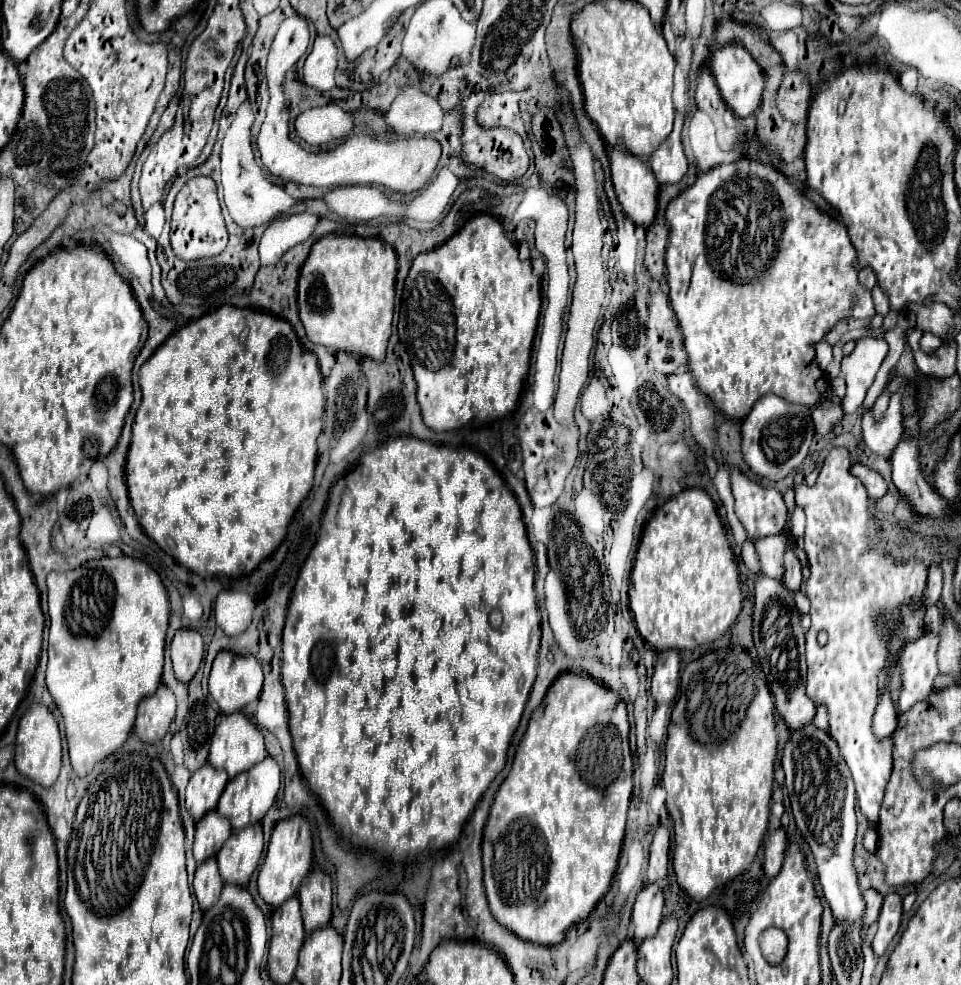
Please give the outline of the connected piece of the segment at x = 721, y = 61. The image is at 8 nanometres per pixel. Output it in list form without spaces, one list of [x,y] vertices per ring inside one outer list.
[[[729,42],[729,44],[713,50],[711,58],[709,58],[709,68],[711,68],[711,74],[715,76],[715,82],[721,90],[725,104],[737,116],[745,118],[759,108],[761,94],[763,94],[763,70],[757,64],[757,60],[739,42]]]

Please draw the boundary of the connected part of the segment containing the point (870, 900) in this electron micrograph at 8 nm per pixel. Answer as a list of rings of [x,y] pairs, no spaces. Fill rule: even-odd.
[[[865,890],[863,900],[867,904],[863,922],[865,922],[865,926],[869,926],[871,922],[875,922],[879,918],[879,912],[881,912],[881,906],[883,906],[883,896],[877,890]]]

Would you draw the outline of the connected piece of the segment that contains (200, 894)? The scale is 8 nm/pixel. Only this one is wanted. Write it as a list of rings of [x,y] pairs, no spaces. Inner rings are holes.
[[[207,858],[205,862],[201,862],[195,870],[195,878],[193,878],[193,890],[197,896],[197,902],[203,910],[207,910],[209,906],[213,906],[219,898],[219,890],[223,888],[223,880],[219,878],[219,868],[217,868],[217,860]]]

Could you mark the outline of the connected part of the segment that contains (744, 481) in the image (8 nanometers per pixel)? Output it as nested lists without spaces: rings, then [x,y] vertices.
[[[731,466],[731,490],[733,490],[733,498],[735,498],[735,514],[741,520],[743,528],[747,530],[747,536],[751,540],[759,540],[765,536],[773,536],[773,534],[781,534],[785,530],[785,522],[787,522],[787,506],[783,502],[783,496],[777,488],[773,486],[759,486],[757,482],[749,480],[745,474],[737,472],[735,466]]]

